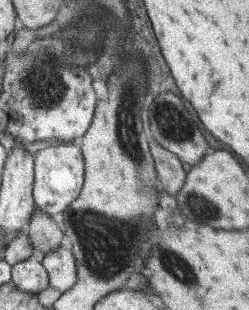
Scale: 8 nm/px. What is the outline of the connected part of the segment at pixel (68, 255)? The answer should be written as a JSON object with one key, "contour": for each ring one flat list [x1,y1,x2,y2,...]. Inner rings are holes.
{"contour":[[59,247,41,258,49,273,51,287,64,294,78,282,76,256,73,250]]}

